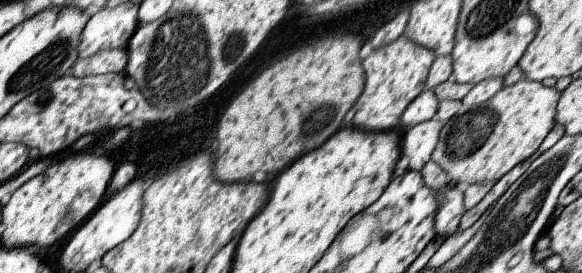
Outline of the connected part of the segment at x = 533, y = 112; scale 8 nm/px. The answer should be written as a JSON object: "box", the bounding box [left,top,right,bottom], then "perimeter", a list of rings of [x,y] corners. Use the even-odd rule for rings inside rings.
{"box":[432,77,561,187],"perimeter":[[[525,77],[511,86],[502,87],[487,103],[475,106],[467,113],[457,113],[444,123],[432,153],[432,160],[439,163],[439,167],[447,173],[453,185],[465,187],[484,181],[497,181],[518,163],[536,156],[539,145],[556,124],[560,97],[561,92],[555,86],[547,87]]]}

